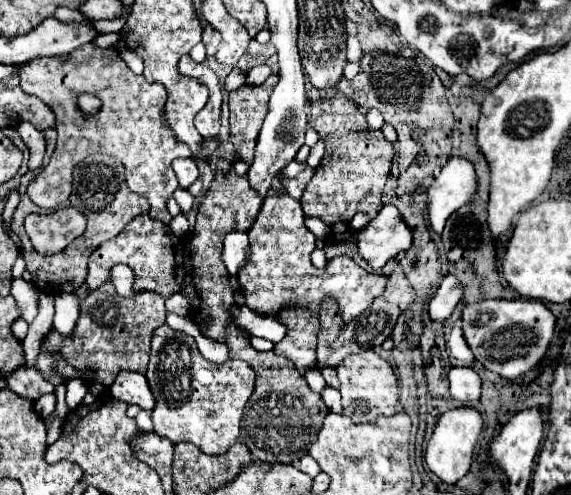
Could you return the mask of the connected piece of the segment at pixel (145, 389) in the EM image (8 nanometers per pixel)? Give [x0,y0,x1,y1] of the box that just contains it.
[110,372,154,410]

